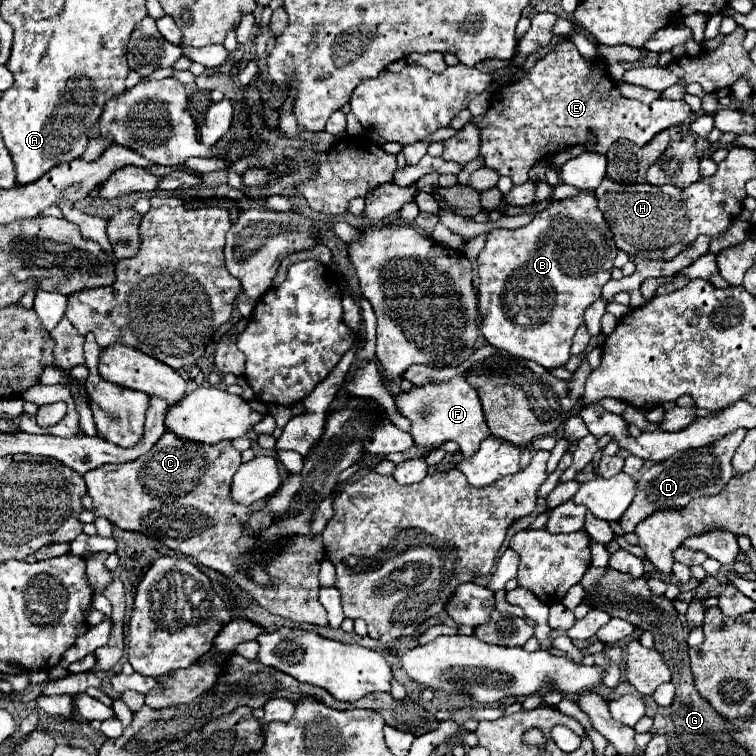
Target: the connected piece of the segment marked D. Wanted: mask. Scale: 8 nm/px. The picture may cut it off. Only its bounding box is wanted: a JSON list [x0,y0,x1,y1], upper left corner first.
[620,428,746,532]

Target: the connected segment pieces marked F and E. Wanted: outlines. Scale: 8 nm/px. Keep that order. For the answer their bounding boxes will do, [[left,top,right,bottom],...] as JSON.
[[396,376,490,458],[470,40,690,184]]

